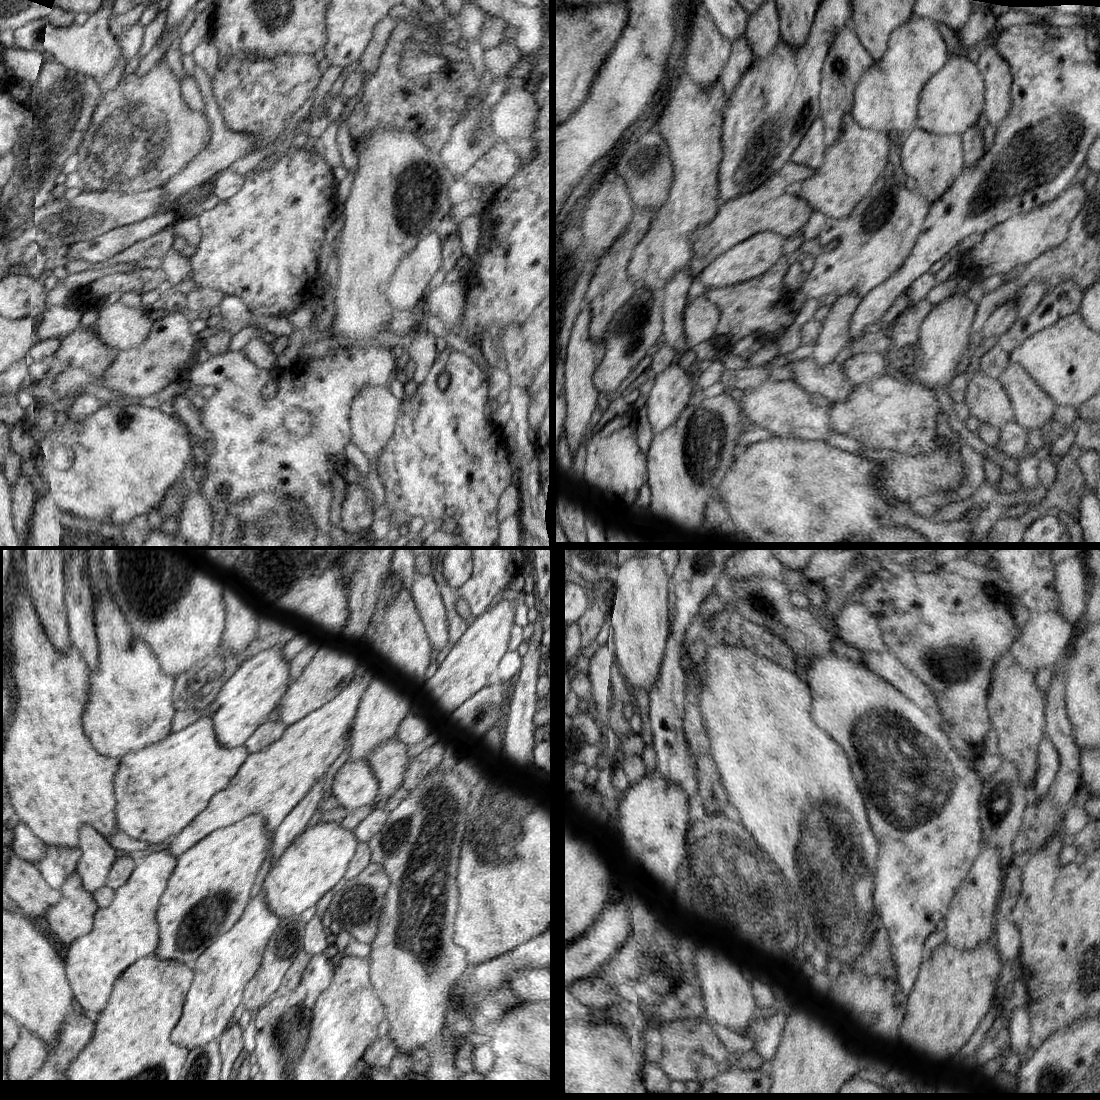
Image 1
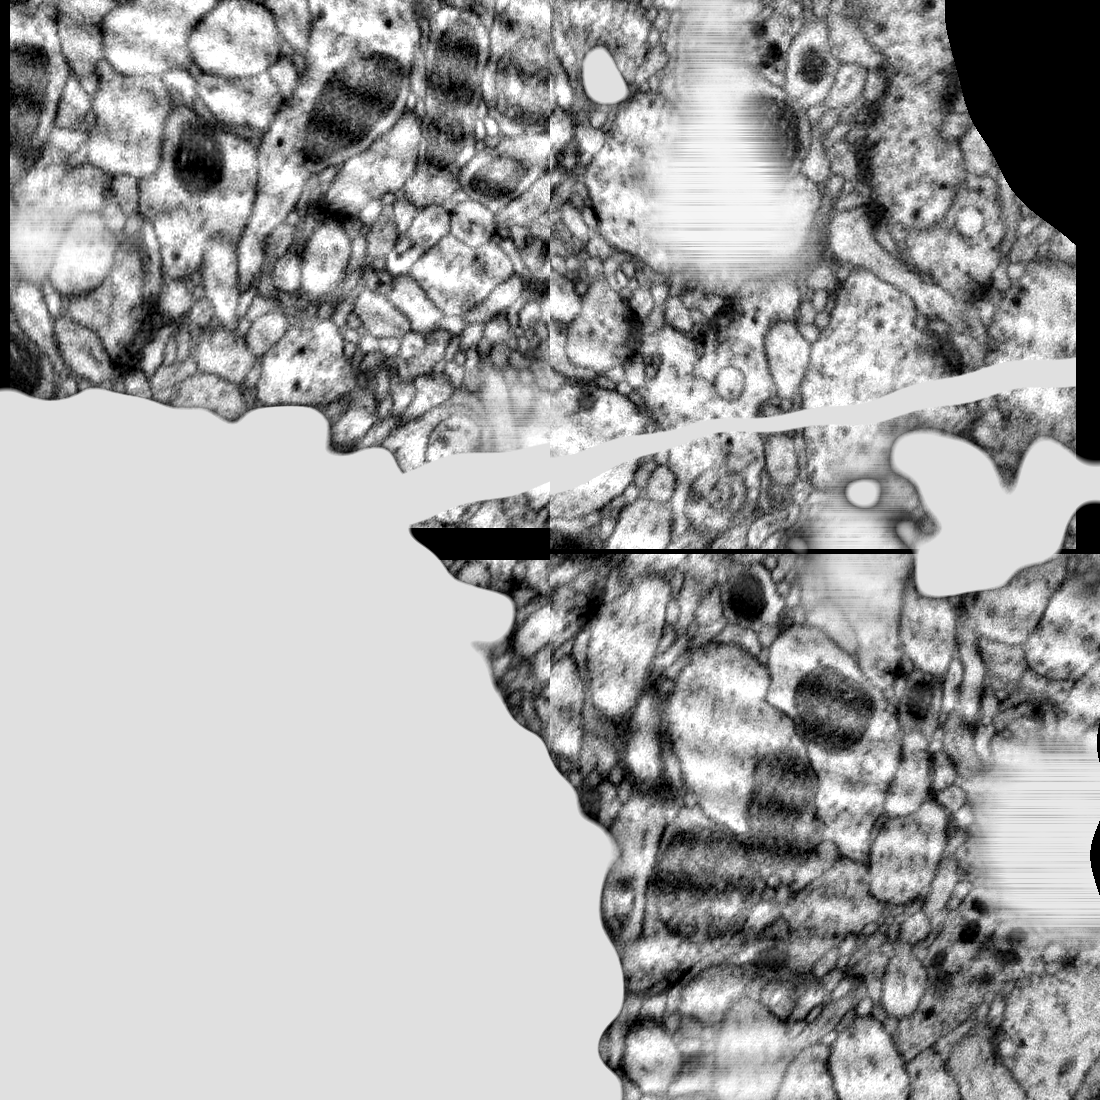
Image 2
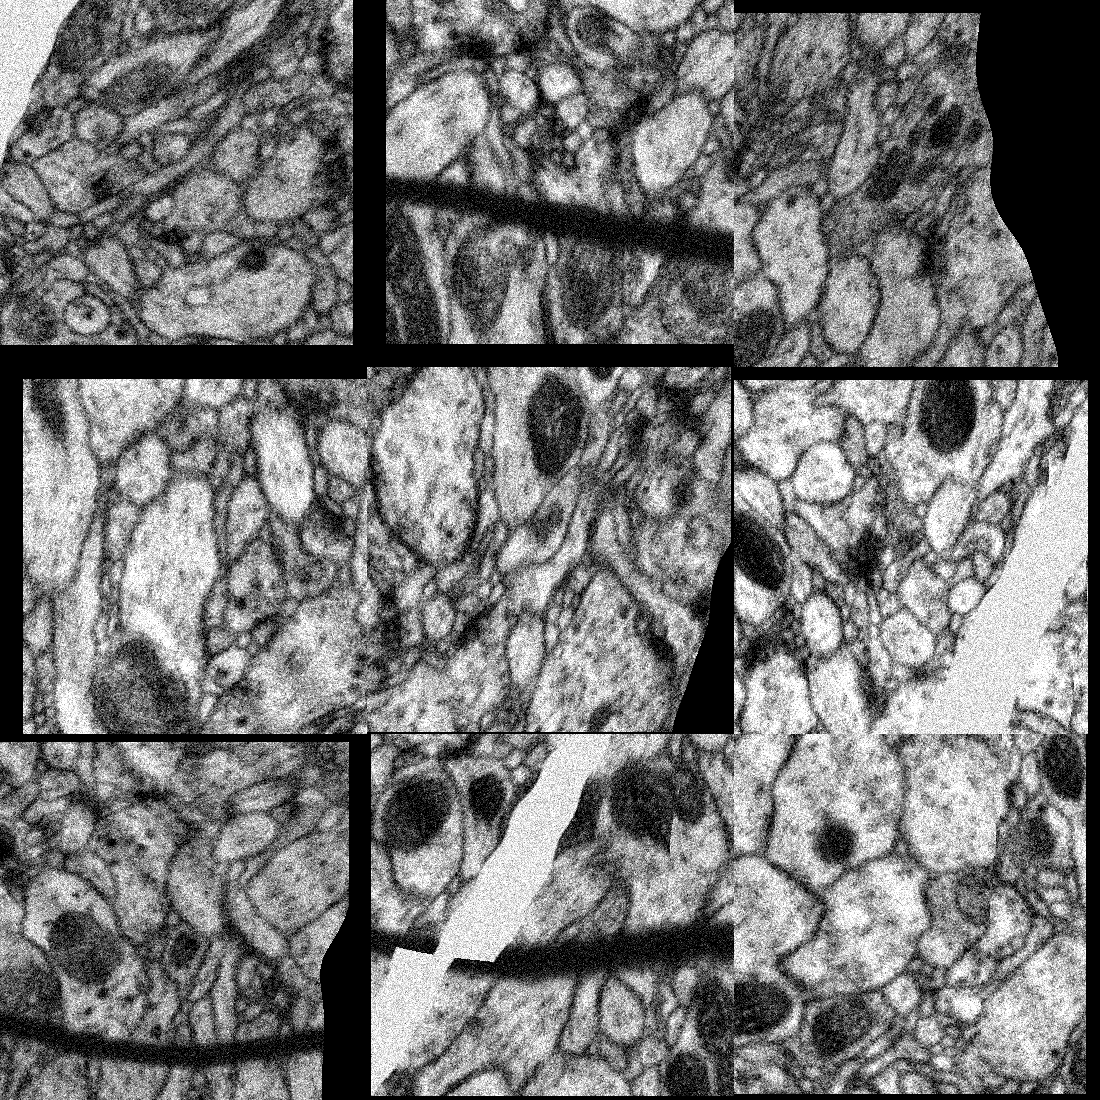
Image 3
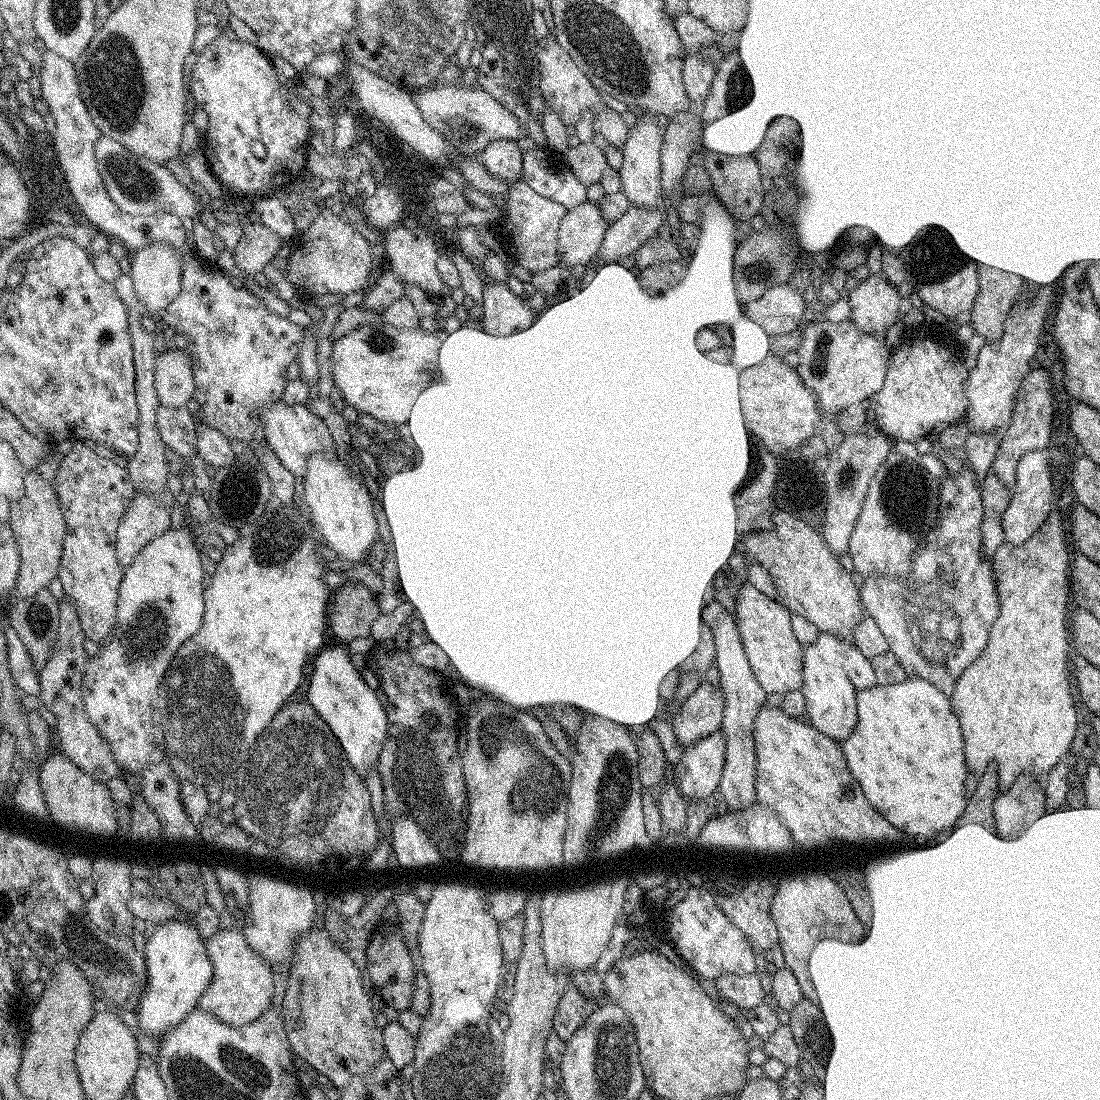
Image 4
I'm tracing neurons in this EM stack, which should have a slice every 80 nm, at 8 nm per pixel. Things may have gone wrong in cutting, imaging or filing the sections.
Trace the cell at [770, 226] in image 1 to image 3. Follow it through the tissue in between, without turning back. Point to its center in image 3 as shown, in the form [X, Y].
[786, 419]

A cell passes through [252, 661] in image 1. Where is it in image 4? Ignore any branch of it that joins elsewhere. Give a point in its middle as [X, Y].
[832, 673]

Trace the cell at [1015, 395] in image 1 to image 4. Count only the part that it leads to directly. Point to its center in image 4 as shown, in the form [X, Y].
[580, 234]

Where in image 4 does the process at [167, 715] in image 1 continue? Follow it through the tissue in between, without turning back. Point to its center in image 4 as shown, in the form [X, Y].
[939, 618]

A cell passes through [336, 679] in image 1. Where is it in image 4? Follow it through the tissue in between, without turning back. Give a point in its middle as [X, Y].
[764, 625]

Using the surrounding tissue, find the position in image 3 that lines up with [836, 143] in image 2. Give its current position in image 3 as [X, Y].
[604, 442]

